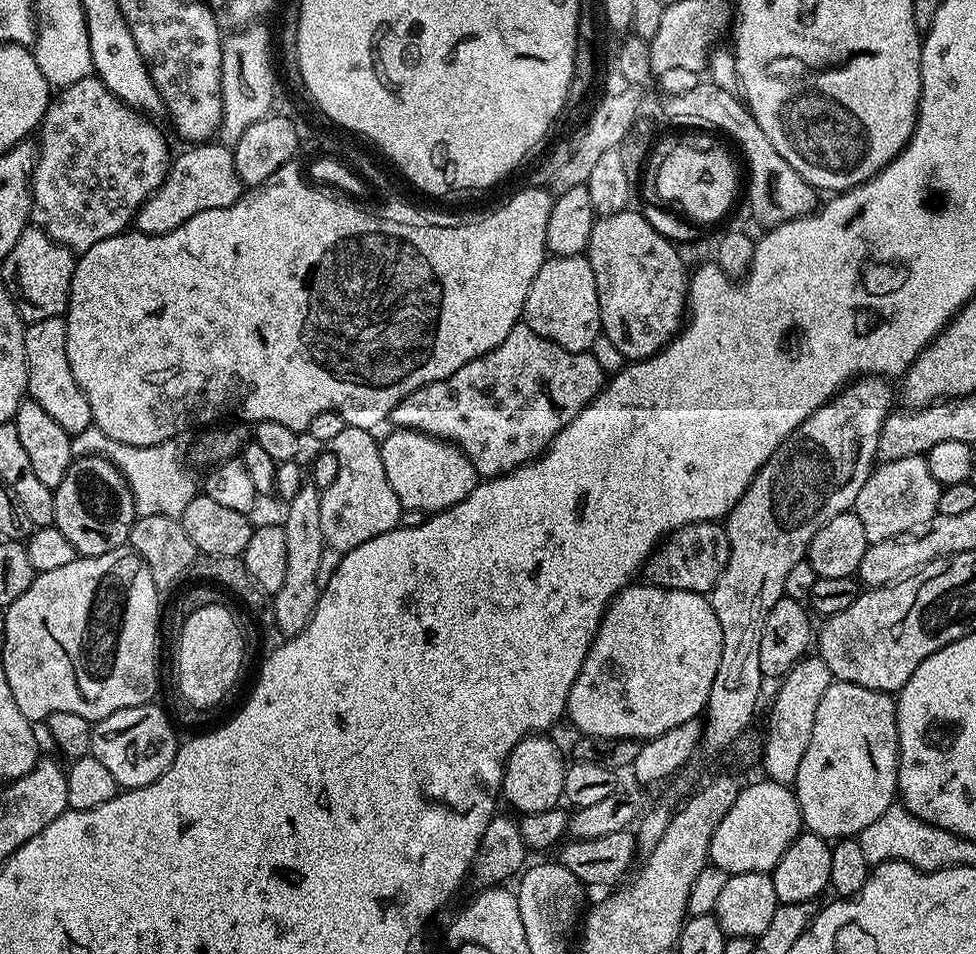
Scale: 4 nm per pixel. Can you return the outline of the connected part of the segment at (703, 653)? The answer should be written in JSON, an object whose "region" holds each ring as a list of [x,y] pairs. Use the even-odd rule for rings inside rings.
{"region":[[[633,582],[627,588],[623,588],[608,603],[608,608],[604,611],[600,629],[596,631],[594,642],[582,662],[582,670],[578,670],[578,678],[574,678],[574,686],[570,686],[566,720],[577,728],[577,733],[585,736],[641,742],[653,740],[658,734],[666,734],[666,730],[674,730],[674,726],[682,722],[697,719],[707,709],[710,686],[714,686],[714,674],[718,674],[718,662],[722,662],[722,626],[718,626],[718,614],[714,614],[712,601],[707,595],[673,588],[658,588],[647,582]]]}

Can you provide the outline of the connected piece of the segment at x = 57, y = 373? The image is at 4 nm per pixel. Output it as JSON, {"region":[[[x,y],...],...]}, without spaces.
{"region":[[[64,316],[54,318],[42,318],[31,321],[24,330],[24,349],[26,350],[26,366],[28,367],[28,390],[27,395],[62,430],[69,434],[75,434],[92,426],[92,411],[90,402],[86,402],[86,394],[74,382],[74,374],[70,370],[70,362],[66,358],[66,320]]]}

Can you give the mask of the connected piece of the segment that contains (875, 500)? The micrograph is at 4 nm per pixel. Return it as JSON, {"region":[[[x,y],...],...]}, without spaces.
{"region":[[[907,456],[873,467],[866,478],[866,486],[858,490],[854,509],[856,516],[862,518],[869,544],[894,538],[903,532],[923,529],[937,515],[941,491],[942,486],[934,474],[930,474],[930,466],[924,456]]]}

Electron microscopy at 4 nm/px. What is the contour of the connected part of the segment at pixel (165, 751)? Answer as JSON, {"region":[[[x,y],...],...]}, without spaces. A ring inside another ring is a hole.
{"region":[[[156,702],[130,706],[126,710],[118,710],[106,718],[95,721],[92,730],[91,755],[96,756],[98,762],[102,762],[102,766],[106,766],[106,770],[110,770],[110,774],[114,774],[114,782],[124,790],[150,786],[150,782],[162,778],[164,771],[174,762],[177,747],[176,732],[172,729],[167,714],[156,705]]]}

